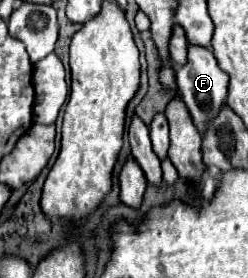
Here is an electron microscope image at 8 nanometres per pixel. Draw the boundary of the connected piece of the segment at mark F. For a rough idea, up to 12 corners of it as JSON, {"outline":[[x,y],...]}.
{"outline":[[187,45],[177,87],[199,133],[227,97],[211,47]]}

